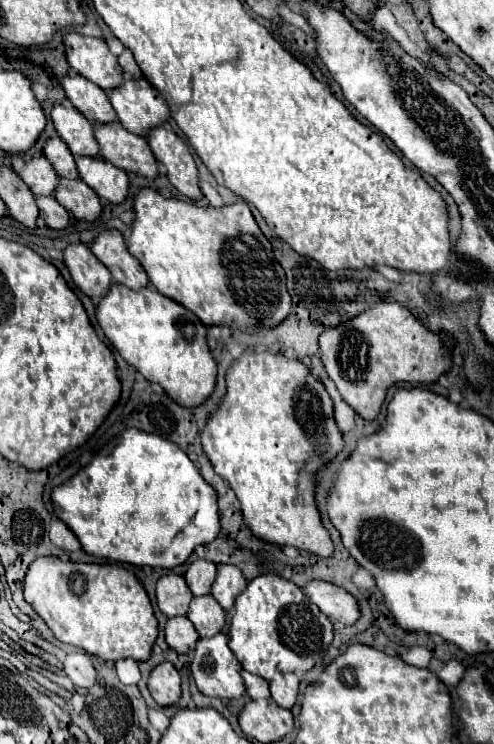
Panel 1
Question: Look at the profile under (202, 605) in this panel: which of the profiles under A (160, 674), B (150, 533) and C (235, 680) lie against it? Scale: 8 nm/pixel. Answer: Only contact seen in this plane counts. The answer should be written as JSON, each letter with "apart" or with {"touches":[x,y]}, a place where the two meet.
{"A":"apart","B":"apart","C":{"touches":[211,636]}}

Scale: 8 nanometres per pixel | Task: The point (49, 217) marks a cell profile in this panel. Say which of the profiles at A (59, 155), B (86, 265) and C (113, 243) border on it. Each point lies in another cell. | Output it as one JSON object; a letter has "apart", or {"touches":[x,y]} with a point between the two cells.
{"A":"apart","B":"apart","C":"apart"}

